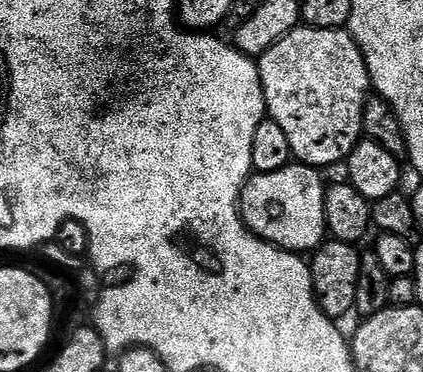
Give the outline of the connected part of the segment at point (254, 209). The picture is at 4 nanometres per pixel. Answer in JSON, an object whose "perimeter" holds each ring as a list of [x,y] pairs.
{"perimeter":[[[292,164],[277,172],[252,173],[239,197],[239,214],[259,238],[292,252],[314,252],[328,237],[325,200],[328,187],[313,166]]]}

